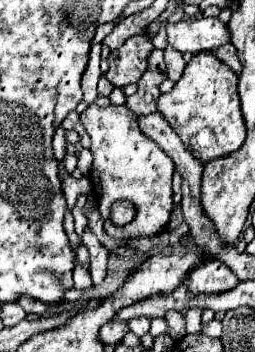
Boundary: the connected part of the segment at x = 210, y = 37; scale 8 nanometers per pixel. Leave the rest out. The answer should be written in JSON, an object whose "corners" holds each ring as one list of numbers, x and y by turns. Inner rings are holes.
{"corners":[[217,17,187,19,179,23,167,23,165,27,169,45,181,53,201,53,221,47,231,41,229,29]]}

